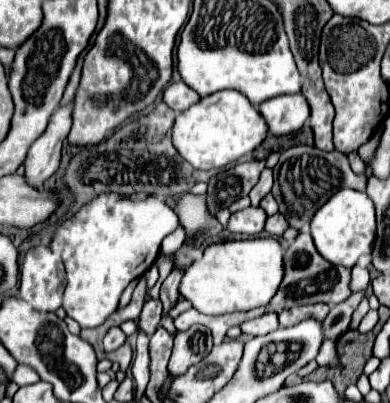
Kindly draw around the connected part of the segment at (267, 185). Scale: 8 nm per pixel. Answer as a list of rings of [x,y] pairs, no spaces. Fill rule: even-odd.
[[[263,169],[261,173],[261,179],[259,183],[251,189],[251,205],[259,205],[259,201],[271,191],[271,185],[273,185],[273,175],[271,175],[271,169]]]

